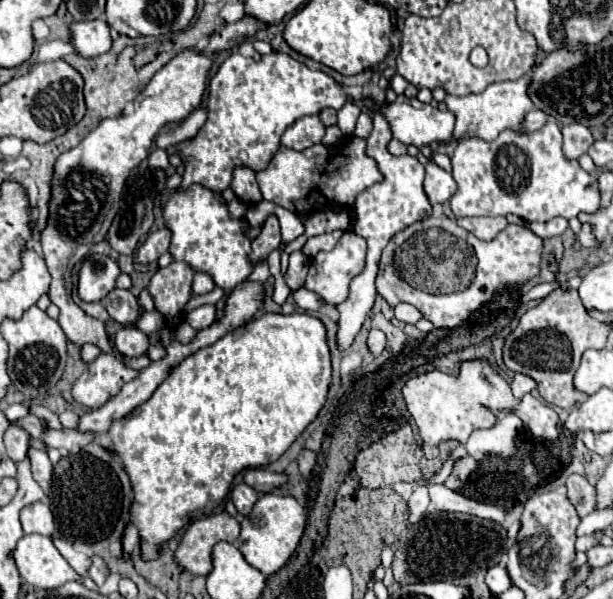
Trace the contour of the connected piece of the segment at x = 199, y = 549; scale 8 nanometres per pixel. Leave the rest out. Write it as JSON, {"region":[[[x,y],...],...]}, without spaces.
{"region":[[[228,512],[212,514],[190,524],[176,550],[176,562],[192,574],[208,574],[212,570],[210,550],[216,542],[234,542],[240,534],[240,524]]]}

